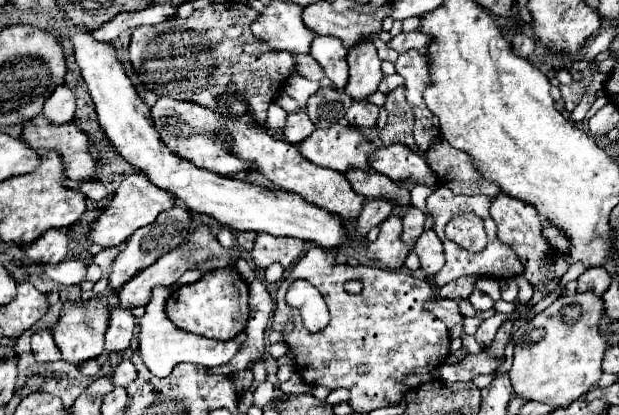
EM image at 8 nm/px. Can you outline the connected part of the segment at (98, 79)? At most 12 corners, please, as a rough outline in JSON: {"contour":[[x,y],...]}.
{"contour":[[71,41],[101,129],[153,185],[235,231],[345,245],[337,215],[171,155],[113,45]]}

